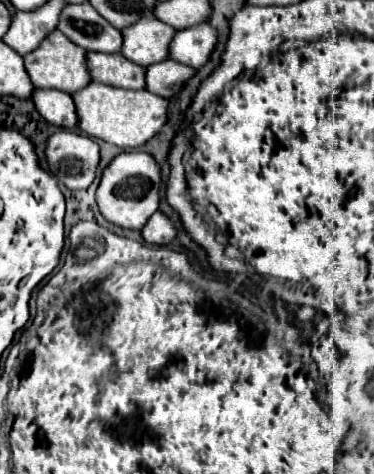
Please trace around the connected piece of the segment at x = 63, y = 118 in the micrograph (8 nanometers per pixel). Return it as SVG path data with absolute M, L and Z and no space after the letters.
M36 90L32 96L36 110L54 126L60 128L76 128L78 126L78 110L74 98L56 90Z

